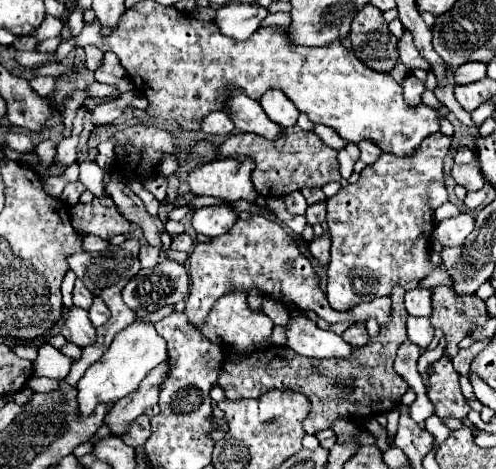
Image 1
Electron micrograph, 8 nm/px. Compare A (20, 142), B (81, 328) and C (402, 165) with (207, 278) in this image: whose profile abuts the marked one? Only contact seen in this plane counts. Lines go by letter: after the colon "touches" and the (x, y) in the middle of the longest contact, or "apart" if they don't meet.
A: apart
B: apart
C: touches (353, 306)

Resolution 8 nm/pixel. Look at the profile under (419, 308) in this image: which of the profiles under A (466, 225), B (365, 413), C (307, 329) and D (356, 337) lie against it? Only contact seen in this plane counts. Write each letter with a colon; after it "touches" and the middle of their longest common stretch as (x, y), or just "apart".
A: apart
B: touches (404, 304)
C: apart
D: apart

